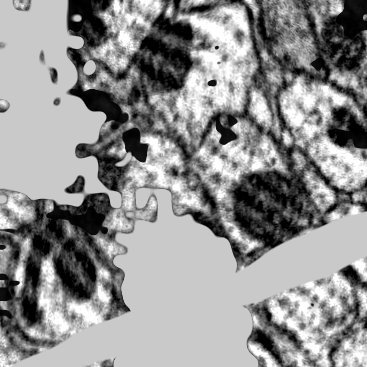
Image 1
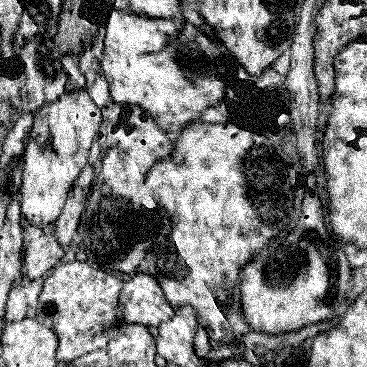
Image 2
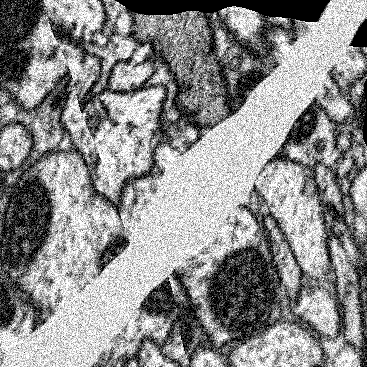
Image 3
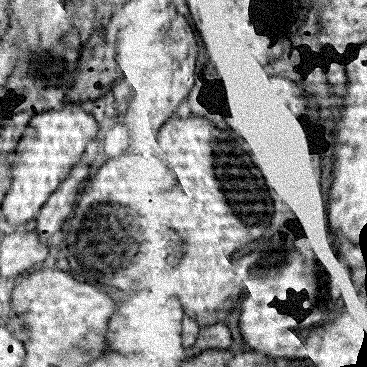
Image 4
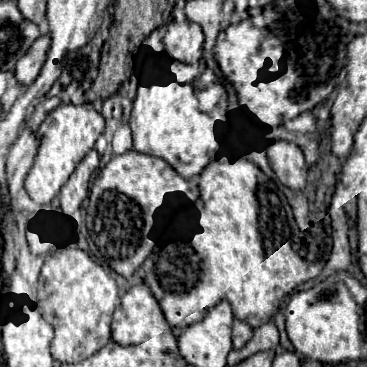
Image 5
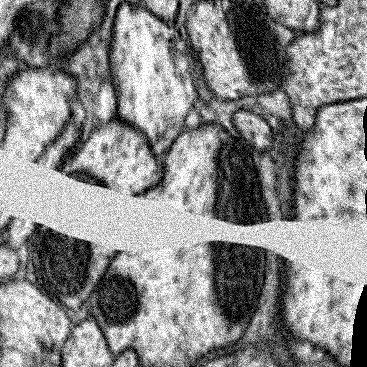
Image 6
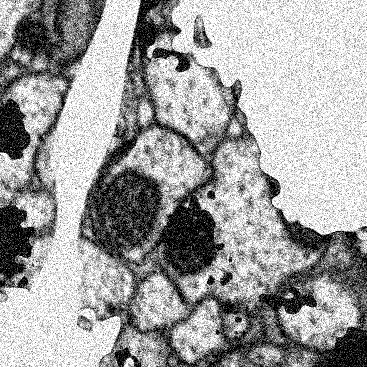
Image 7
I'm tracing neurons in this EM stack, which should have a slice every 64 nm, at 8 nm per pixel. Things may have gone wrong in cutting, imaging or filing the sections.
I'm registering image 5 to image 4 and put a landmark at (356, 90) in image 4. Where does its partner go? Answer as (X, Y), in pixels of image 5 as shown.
(358, 163)

